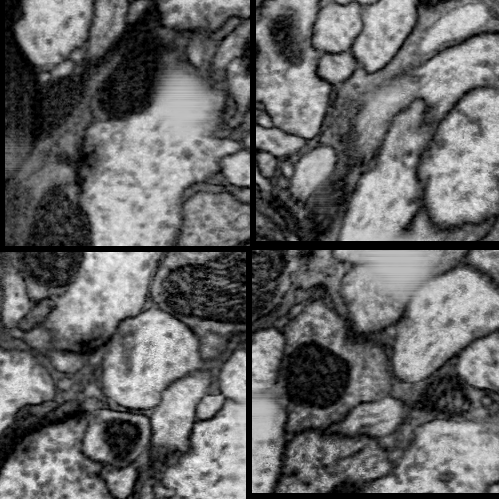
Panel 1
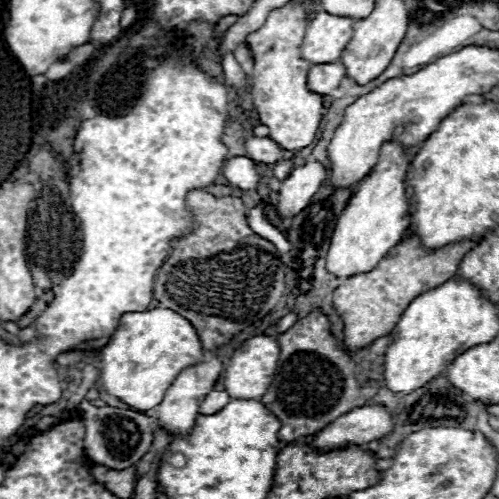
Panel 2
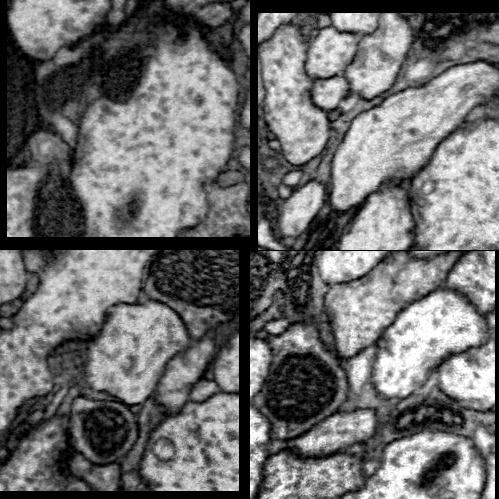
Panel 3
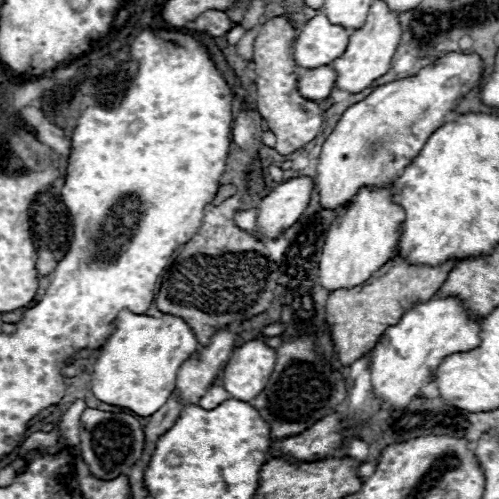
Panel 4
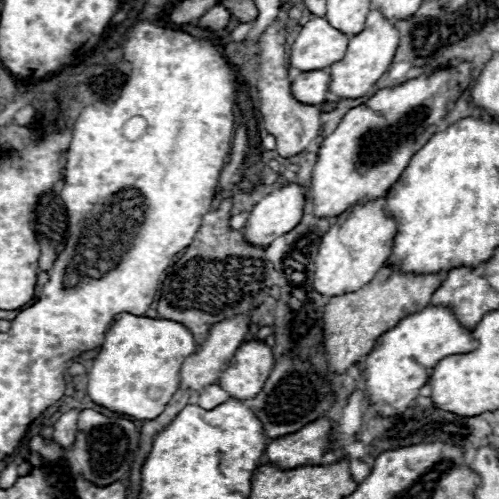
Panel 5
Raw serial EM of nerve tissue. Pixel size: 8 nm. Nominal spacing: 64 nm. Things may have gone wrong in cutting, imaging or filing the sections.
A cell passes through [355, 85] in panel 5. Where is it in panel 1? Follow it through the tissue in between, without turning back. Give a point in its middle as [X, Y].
[387, 24]

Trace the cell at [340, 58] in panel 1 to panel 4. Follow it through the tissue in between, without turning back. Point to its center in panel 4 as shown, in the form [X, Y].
[315, 85]

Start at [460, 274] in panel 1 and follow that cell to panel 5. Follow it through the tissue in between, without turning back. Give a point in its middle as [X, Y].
[402, 359]

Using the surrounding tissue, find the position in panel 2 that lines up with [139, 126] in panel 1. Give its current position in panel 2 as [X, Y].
[134, 130]

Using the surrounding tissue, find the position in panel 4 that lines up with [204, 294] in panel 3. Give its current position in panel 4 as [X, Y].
[215, 302]

